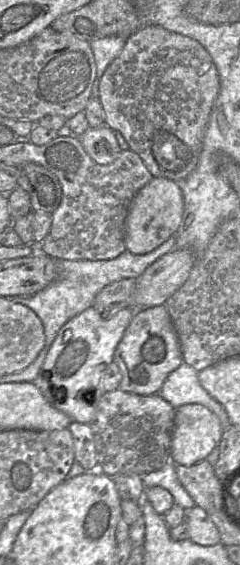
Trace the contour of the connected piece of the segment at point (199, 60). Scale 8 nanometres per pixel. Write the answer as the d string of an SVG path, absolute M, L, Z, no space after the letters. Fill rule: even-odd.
M151 24L134 32L119 56L106 68L99 83L99 100L105 124L122 134L130 150L140 156L152 176L177 182L187 177L199 162L211 111L219 91L218 70L201 43Z

